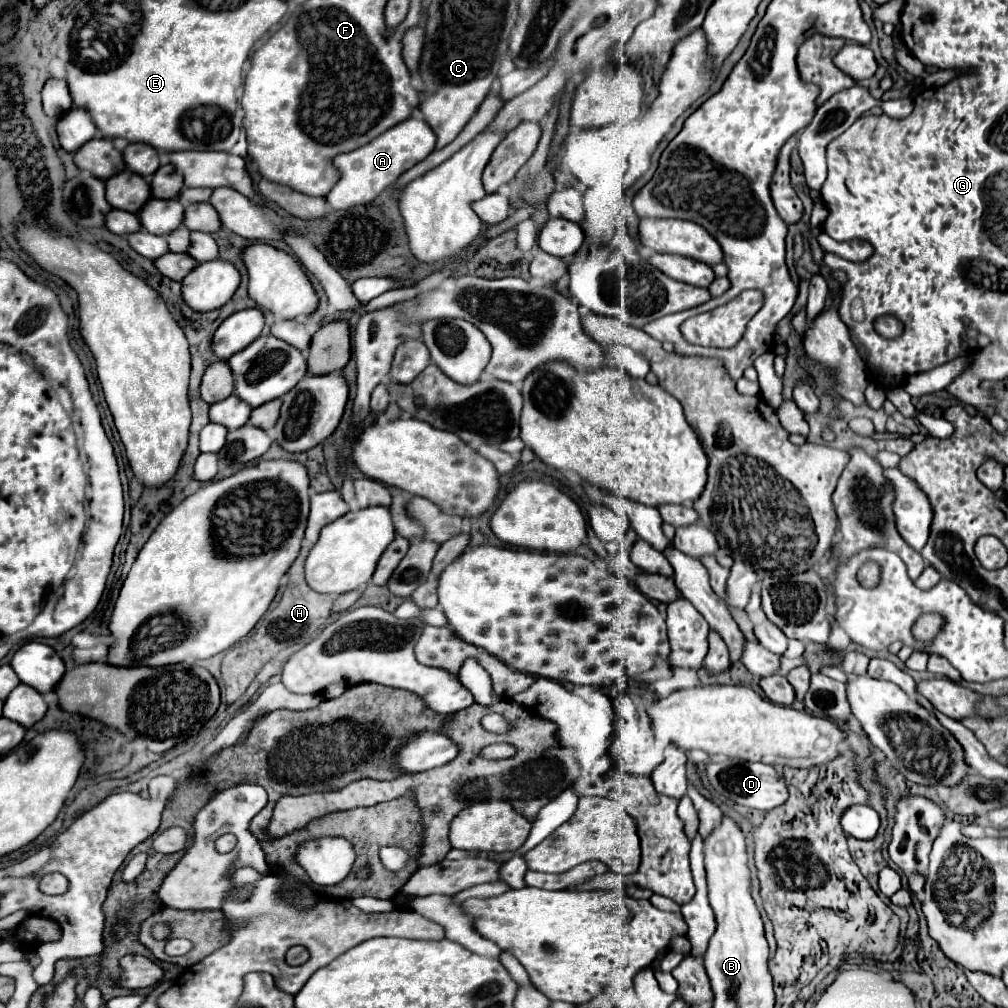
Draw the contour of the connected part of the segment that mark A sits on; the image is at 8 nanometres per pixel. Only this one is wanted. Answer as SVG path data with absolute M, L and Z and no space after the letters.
M409 117L403 123L387 129L371 143L351 153L337 155L333 159L333 165L341 173L341 179L325 197L329 209L349 209L353 205L363 205L373 201L383 189L393 185L403 171L423 161L433 151L433 147L435 147L435 133L431 131L431 127L423 119Z

